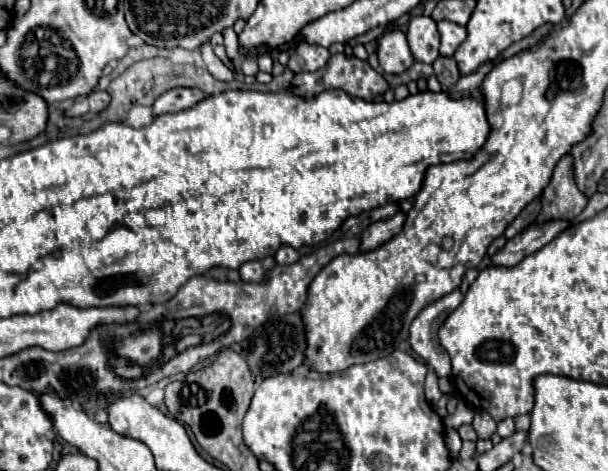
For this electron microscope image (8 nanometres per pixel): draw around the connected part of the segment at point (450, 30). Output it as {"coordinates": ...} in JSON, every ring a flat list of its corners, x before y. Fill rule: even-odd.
{"coordinates":[[441,20,441,22,437,22,437,28,441,34,441,48,439,48,441,56,453,56,455,50,459,48,459,44,467,38,465,26,453,24,449,20]]}

